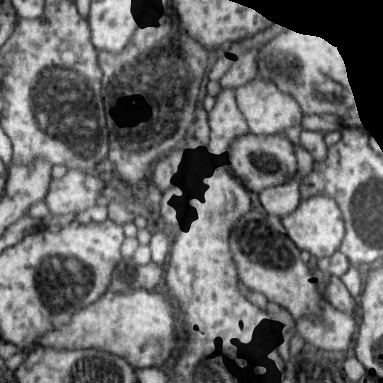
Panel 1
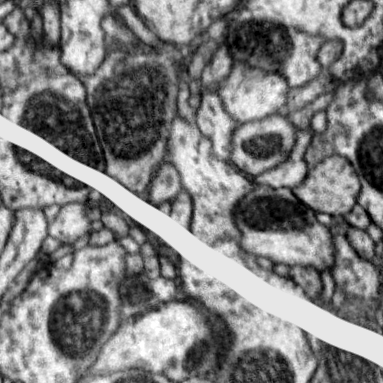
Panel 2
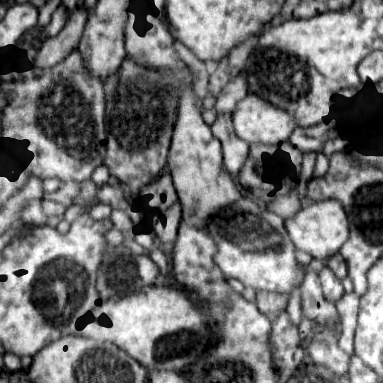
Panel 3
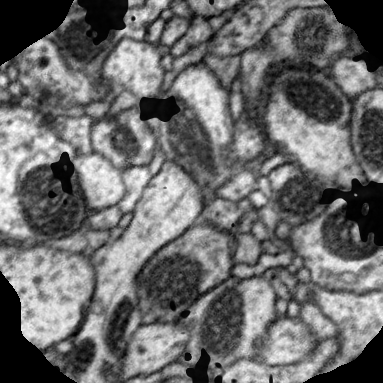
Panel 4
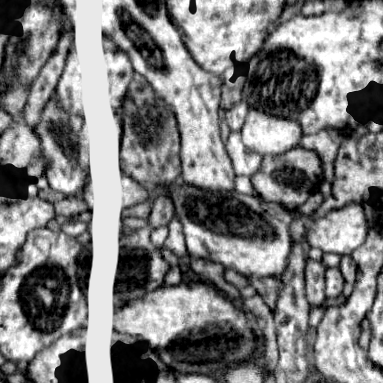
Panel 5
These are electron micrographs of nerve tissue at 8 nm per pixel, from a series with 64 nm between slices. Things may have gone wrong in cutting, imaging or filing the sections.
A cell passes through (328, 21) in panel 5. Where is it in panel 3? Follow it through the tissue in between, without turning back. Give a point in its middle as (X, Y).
(299, 67)

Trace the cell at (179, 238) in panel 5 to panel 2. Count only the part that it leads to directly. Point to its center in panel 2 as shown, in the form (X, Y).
(181, 212)

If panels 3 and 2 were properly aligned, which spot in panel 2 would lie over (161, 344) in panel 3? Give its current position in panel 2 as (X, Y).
(190, 354)

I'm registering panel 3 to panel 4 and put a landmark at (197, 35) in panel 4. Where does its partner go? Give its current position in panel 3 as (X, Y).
(307, 297)

